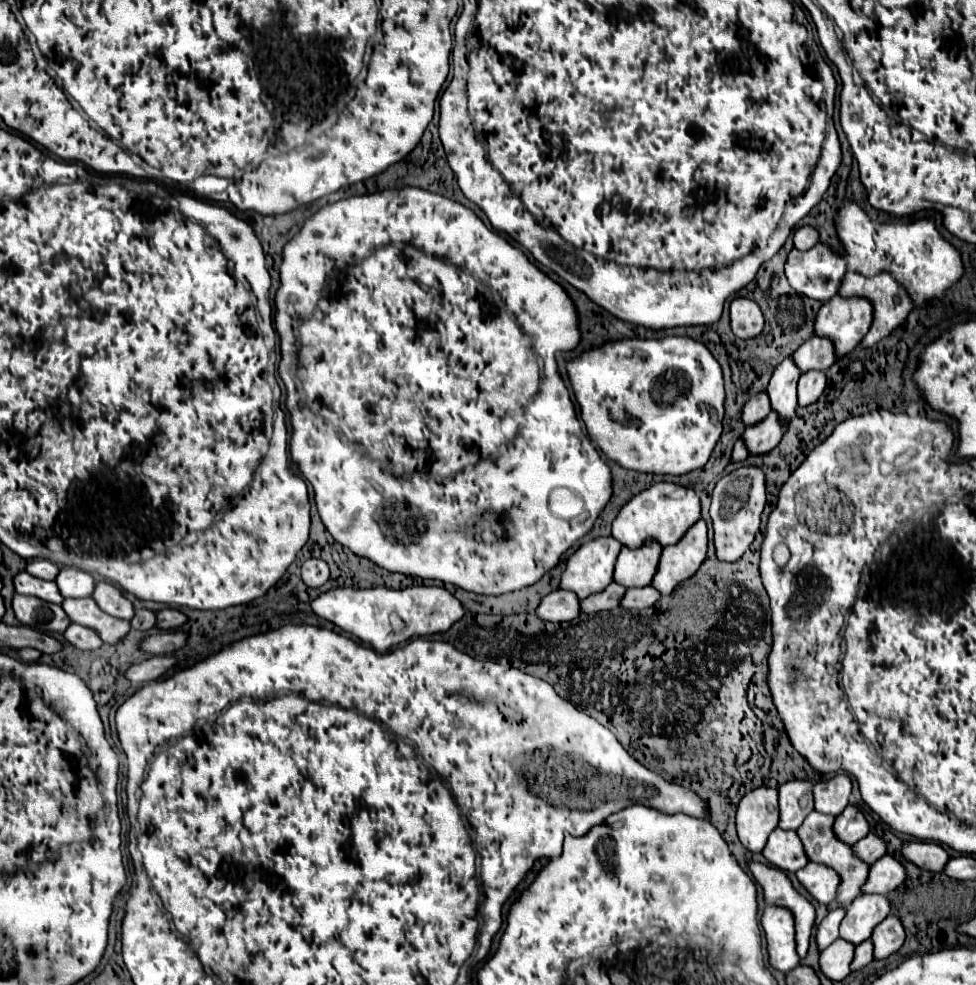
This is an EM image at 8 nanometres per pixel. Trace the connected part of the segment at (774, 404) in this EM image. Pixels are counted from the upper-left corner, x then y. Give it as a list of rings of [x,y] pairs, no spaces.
[[[791,358],[783,360],[771,376],[771,382],[767,386],[767,394],[771,400],[771,410],[777,414],[779,422],[787,426],[795,418],[795,396],[797,396],[797,380],[799,372],[795,372],[795,366],[791,364]]]

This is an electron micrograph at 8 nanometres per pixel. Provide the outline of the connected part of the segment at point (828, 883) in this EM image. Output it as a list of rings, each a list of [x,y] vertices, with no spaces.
[[[807,864],[795,876],[817,902],[831,904],[835,900],[835,888],[839,884],[839,876],[835,876],[831,868],[823,868],[823,864]]]

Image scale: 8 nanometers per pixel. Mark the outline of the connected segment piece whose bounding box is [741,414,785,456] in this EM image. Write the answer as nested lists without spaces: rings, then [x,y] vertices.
[[[769,414],[767,420],[763,420],[763,424],[745,428],[741,438],[749,454],[761,456],[761,454],[769,454],[781,442],[783,434],[785,434],[785,428],[779,428],[779,422]]]

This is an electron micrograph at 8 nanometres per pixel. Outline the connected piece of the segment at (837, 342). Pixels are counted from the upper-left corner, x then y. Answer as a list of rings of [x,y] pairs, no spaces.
[[[839,296],[825,302],[815,318],[813,334],[829,338],[837,356],[845,356],[867,334],[871,324],[871,306],[867,300],[839,300]]]

